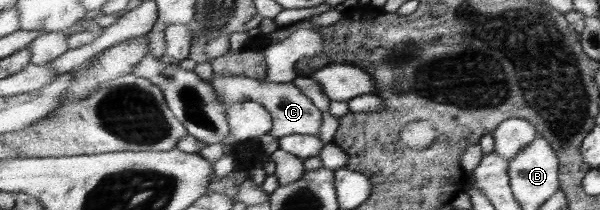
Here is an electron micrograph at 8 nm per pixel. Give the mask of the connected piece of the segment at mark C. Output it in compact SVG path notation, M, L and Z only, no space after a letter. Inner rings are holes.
M213 74L211 84L219 93L220 101L224 111L227 112L230 106L247 101L255 101L262 104L271 114L273 119L273 128L269 134L274 137L281 138L292 134L310 134L319 136L323 124L323 113L320 108L317 108L314 100L301 90L293 82L269 82L267 80L257 80L245 75L229 75L221 76Z

